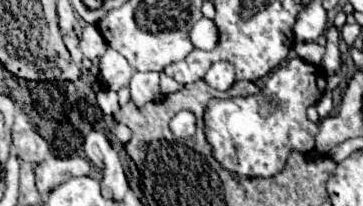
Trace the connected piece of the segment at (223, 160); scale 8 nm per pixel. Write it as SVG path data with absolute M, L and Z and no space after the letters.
M293 58L271 72L261 92L253 96L209 100L205 110L205 136L213 148L213 158L217 158L217 162L225 170L237 174L239 178L271 178L273 174L279 174L293 150L297 150L299 154L309 154L315 148L315 134L319 126L307 118L307 108L317 104L317 100L325 92L325 84L325 70L321 66L307 64L301 58Z

